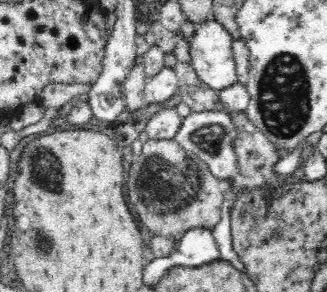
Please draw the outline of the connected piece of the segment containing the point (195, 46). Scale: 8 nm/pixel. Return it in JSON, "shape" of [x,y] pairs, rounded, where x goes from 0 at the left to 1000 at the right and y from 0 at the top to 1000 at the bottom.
{"shape":[[[651,62],[596,92],[581,147],[584,216],[602,264],[648,308],[694,305],[728,281],[713,144],[688,89]]]}

